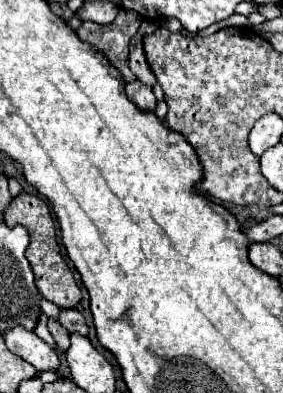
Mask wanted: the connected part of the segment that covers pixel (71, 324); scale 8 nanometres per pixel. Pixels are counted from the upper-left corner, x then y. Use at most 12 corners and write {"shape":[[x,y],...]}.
{"shape":[[76,308],[60,310],[58,320],[68,332],[86,324]]}

